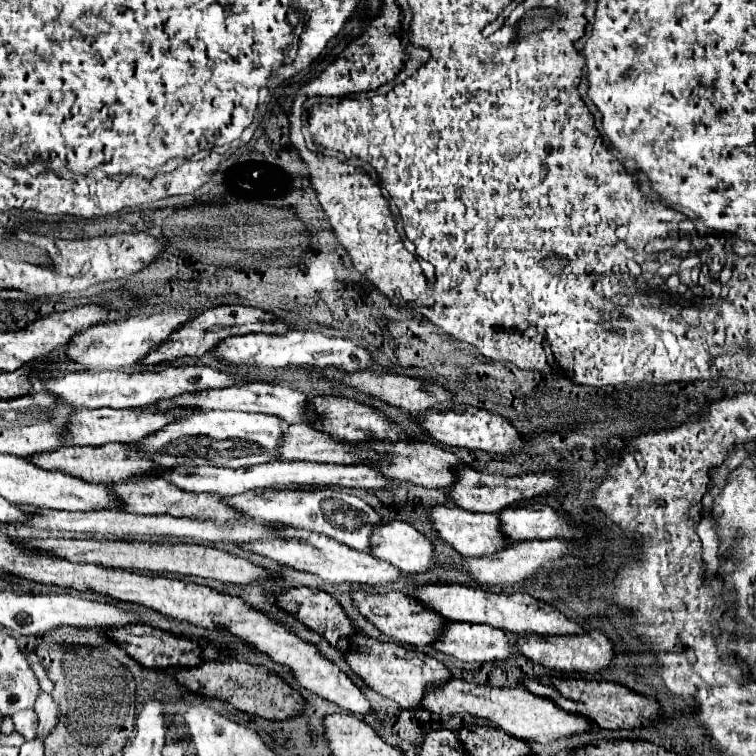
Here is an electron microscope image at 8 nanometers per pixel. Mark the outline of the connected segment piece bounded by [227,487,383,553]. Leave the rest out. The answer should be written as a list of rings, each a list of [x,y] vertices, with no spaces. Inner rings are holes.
[[[319,487],[313,491],[289,491],[289,489],[249,491],[235,497],[227,497],[227,503],[257,521],[281,521],[297,529],[317,531],[365,553],[369,553],[369,535],[373,531],[373,525],[383,521],[383,515],[373,511],[363,499],[335,487],[329,487],[329,489]]]

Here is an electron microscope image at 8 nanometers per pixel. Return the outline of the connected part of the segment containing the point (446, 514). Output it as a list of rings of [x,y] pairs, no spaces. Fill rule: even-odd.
[[[435,505],[435,507],[431,507],[429,519],[431,519],[431,525],[437,531],[437,535],[465,557],[473,557],[473,555],[481,557],[481,555],[489,555],[489,553],[495,553],[495,551],[507,547],[507,539],[499,531],[497,513],[471,513],[461,507]]]

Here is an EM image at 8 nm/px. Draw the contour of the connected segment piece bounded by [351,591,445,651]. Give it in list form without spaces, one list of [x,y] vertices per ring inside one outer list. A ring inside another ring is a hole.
[[[353,591],[351,593],[351,601],[359,609],[359,613],[371,625],[375,625],[383,635],[393,637],[397,643],[415,645],[421,651],[425,647],[433,645],[433,641],[437,639],[437,633],[441,631],[441,625],[445,623],[445,619],[439,613],[435,613],[431,609],[425,609],[423,605],[419,605],[415,599],[407,597],[401,591],[389,591],[389,593],[363,593],[363,591]]]

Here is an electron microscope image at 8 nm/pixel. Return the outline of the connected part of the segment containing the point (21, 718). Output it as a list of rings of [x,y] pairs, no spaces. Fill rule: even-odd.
[[[33,709],[15,713],[13,723],[15,723],[15,731],[21,733],[27,741],[35,739],[35,735],[37,735],[37,713]]]

